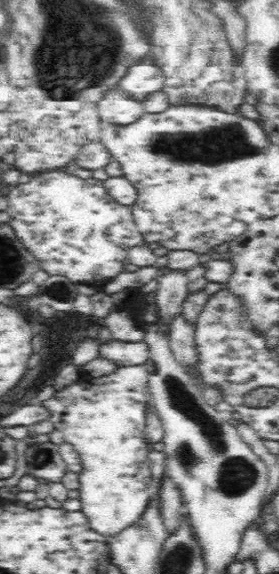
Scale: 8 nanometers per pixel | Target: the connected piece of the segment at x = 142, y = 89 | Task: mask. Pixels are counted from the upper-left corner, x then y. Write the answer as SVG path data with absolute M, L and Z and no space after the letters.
M147 60L125 69L117 88L126 92L133 100L143 100L149 94L159 91L162 85L162 74Z

